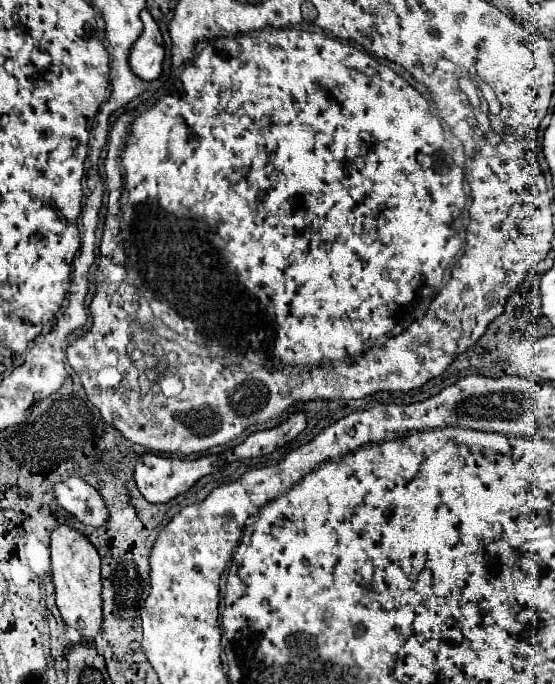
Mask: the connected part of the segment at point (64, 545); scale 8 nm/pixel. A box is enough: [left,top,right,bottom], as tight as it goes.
[51,525,103,643]

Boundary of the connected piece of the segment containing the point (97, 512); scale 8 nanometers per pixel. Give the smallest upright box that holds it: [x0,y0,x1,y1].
[55,477,109,527]

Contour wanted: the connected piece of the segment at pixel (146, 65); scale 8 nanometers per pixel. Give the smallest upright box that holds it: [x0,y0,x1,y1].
[129,9,165,81]

